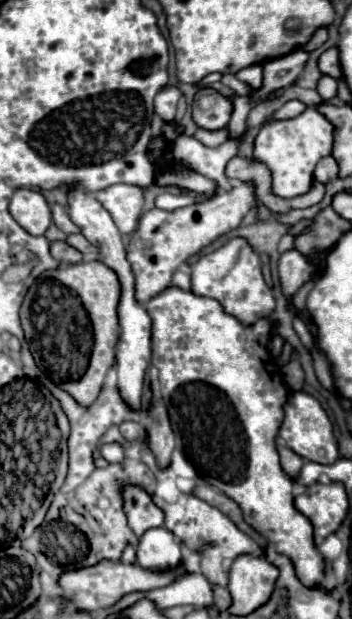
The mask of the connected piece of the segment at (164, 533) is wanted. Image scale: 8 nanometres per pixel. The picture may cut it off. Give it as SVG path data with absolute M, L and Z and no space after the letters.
M154 527L138 539L138 565L146 569L170 569L182 561L180 539L166 527Z

